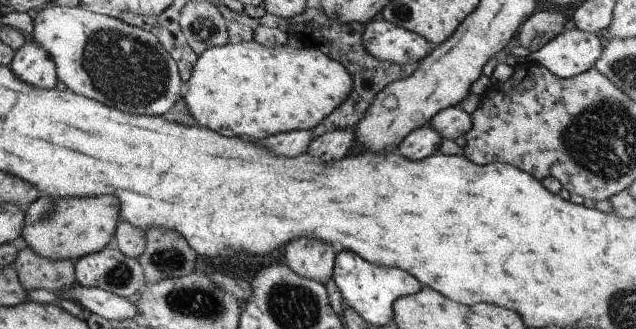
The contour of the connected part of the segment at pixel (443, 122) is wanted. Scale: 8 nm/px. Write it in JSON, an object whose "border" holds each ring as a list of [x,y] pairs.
{"border":[[[452,106],[438,112],[429,121],[428,125],[437,131],[444,140],[455,140],[471,128],[471,115]]]}

